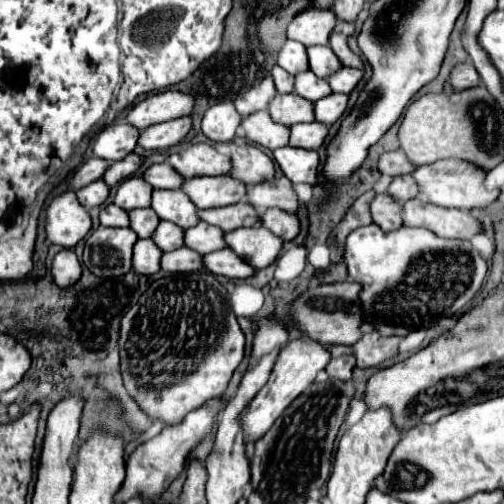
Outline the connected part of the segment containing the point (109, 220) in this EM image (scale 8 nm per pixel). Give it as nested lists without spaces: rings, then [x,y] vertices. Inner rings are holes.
[[[108,204],[106,208],[102,208],[98,218],[100,218],[102,226],[128,226],[126,212],[122,208],[118,208],[116,204]]]

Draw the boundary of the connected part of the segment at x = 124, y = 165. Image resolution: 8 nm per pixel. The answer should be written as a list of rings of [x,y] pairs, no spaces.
[[[132,152],[132,154],[128,154],[124,160],[108,164],[102,180],[104,180],[108,186],[116,186],[118,182],[122,182],[122,180],[126,180],[128,176],[132,176],[132,174],[138,170],[140,164],[142,164],[142,156],[138,156],[138,154]]]

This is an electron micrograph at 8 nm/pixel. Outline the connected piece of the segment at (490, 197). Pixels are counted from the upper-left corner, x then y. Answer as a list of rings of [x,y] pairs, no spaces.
[[[438,160],[434,164],[418,166],[416,172],[412,174],[416,184],[418,184],[418,196],[424,202],[444,206],[444,208],[458,208],[458,210],[474,210],[474,208],[484,208],[490,202],[496,200],[498,192],[488,192],[484,188],[484,178],[486,172],[478,170],[476,166],[470,166],[466,162],[454,162],[454,160]]]

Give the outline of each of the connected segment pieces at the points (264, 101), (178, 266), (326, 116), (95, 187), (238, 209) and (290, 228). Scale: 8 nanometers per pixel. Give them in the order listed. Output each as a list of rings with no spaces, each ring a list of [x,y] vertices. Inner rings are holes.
[[[266,76],[258,86],[252,86],[246,94],[238,96],[234,100],[234,106],[236,106],[238,114],[244,118],[244,116],[250,116],[252,112],[264,110],[268,106],[270,98],[274,98],[274,94],[276,94],[276,88],[272,82],[272,76]]]
[[[178,248],[172,252],[164,252],[160,258],[160,268],[166,272],[192,272],[192,270],[200,270],[202,262],[200,262],[200,254],[194,250],[186,250],[186,248]]]
[[[330,94],[330,96],[314,102],[316,120],[322,124],[334,124],[346,110],[346,102],[348,102],[346,94]]]
[[[98,180],[98,182],[92,182],[90,186],[84,186],[80,190],[76,190],[76,196],[78,196],[78,202],[84,206],[84,208],[94,208],[94,206],[102,206],[106,202],[110,194],[110,188]]]
[[[238,202],[238,204],[230,204],[230,206],[222,206],[222,208],[198,210],[198,218],[208,224],[218,226],[224,232],[258,224],[258,212],[248,202]]]
[[[268,208],[266,212],[260,214],[260,224],[270,230],[272,234],[276,234],[278,238],[282,238],[284,242],[290,242],[296,238],[296,234],[300,232],[300,222],[294,214],[288,214],[284,210],[274,210]]]

